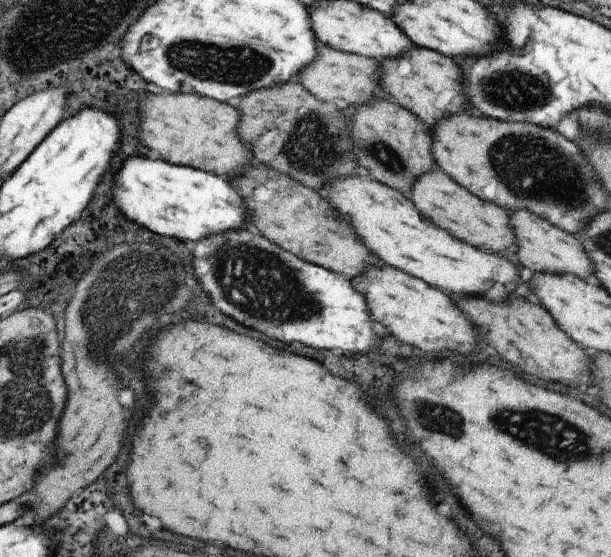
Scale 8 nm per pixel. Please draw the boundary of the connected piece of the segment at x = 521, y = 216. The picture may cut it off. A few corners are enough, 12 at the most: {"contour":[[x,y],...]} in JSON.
{"contour":[[527,209],[509,211],[527,273],[594,276],[580,240]]}

